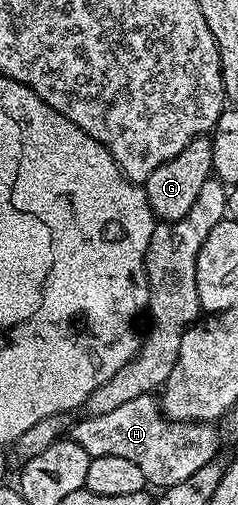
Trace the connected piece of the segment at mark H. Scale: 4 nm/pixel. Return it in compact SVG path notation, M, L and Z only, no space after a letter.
M154 394L133 397L125 405L118 409L112 409L109 413L83 417L80 423L72 422L69 427L69 438L85 453L89 453L91 458L97 457L125 457L133 461L133 465L141 468L141 473L145 473L148 484L153 488L166 489L177 485L179 481L185 481L185 477L193 477L201 465L205 465L210 459L216 458L219 447L219 435L210 423L183 423L181 420L169 419L163 414L160 400Z

